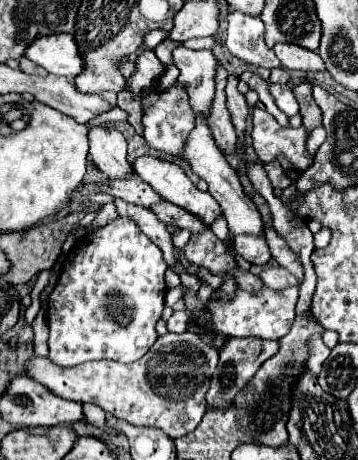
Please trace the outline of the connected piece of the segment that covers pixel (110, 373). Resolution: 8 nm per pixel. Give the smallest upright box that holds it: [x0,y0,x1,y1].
[26,330,218,438]

